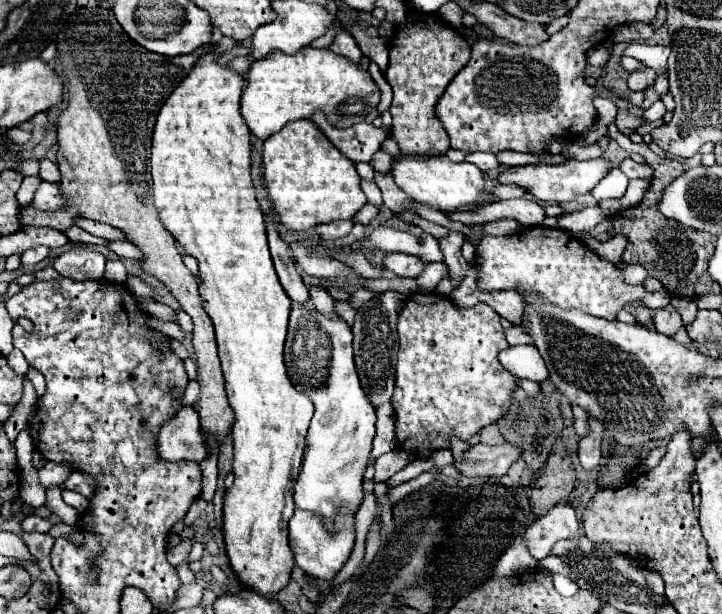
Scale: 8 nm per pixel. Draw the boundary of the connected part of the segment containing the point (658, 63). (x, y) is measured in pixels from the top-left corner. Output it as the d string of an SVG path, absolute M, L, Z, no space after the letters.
M633 43L624 51L624 56L636 57L646 67L656 71L654 89L658 91L658 95L668 91L668 75L666 75L666 59L668 59L668 55L670 55L670 47L668 45L650 47L650 45L642 43Z

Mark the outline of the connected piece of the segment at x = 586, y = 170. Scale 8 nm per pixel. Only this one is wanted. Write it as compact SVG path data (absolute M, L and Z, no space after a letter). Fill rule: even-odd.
M590 159L590 161L564 161L558 165L546 165L546 163L536 163L536 165L522 165L522 167L508 167L504 169L496 179L502 185L518 185L526 189L530 195L534 195L540 201L556 201L564 203L570 201L578 195L590 193L594 185L610 171L610 161L606 159Z

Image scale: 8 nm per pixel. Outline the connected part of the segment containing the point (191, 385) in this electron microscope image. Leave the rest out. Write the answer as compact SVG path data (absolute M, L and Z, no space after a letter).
M188 381L188 385L186 385L186 389L182 393L178 389L174 389L174 399L178 399L180 405L192 405L198 397L200 397L198 381Z

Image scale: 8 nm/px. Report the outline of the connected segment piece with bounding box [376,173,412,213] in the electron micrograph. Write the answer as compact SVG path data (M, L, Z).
M376 173L376 185L378 185L380 191L382 191L384 205L386 205L388 209L392 209L394 213L404 211L404 209L412 209L412 203L408 201L406 193L394 183L394 179L392 179L390 173L386 173L386 175L378 175L378 173Z

